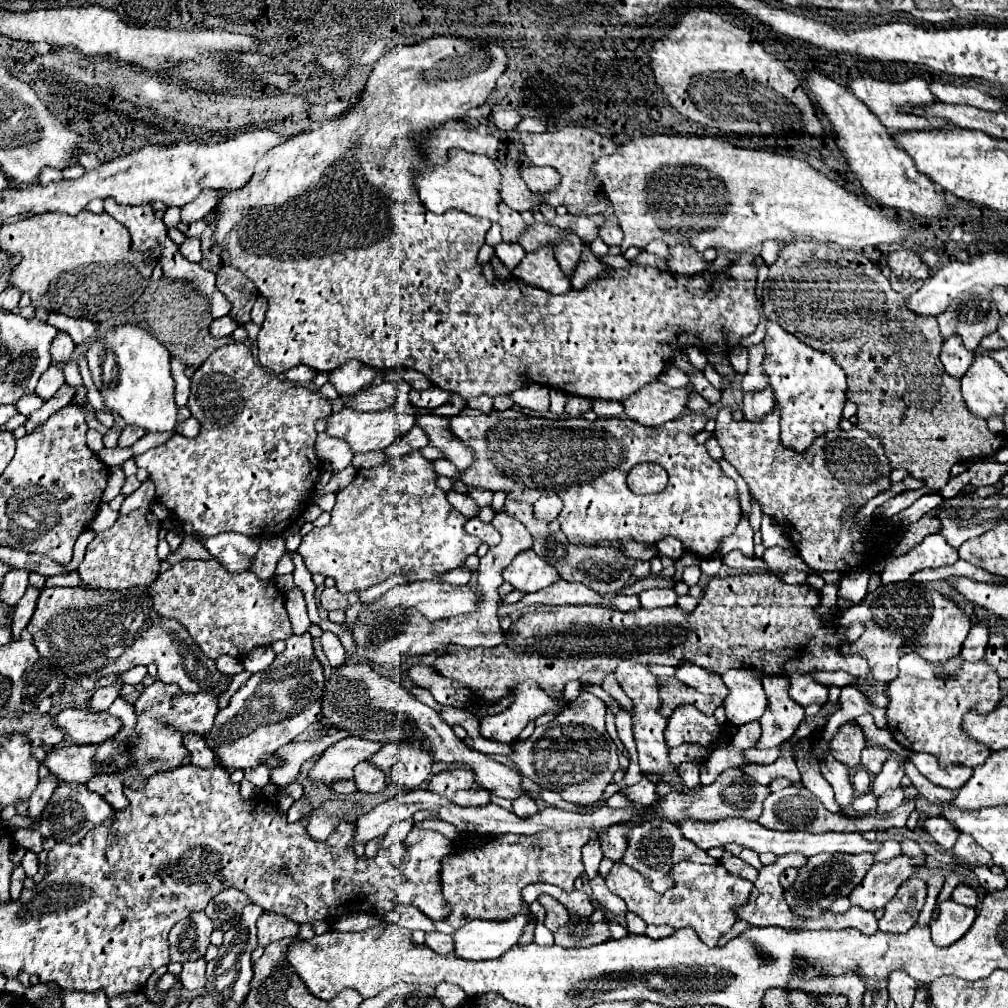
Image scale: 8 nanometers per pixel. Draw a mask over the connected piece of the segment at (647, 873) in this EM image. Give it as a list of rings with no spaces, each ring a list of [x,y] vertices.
[[[652,818],[648,822],[632,826],[632,830],[628,832],[628,850],[624,854],[624,860],[620,860],[620,864],[628,864],[632,870],[644,874],[644,878],[648,878],[648,882],[652,884],[652,890],[656,890],[658,894],[664,894],[664,890],[670,890],[674,886],[672,878],[668,876],[672,872],[672,866],[682,860],[704,862],[704,864],[716,862],[704,850],[700,850],[694,842],[686,840],[676,824],[664,818]]]

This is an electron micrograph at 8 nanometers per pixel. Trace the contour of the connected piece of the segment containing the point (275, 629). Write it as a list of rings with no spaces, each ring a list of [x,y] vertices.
[[[216,558],[210,560],[182,560],[170,566],[170,570],[156,576],[150,586],[150,594],[154,598],[154,608],[162,618],[180,620],[190,636],[196,640],[200,650],[216,660],[222,654],[234,656],[242,660],[256,646],[270,646],[276,640],[286,640],[294,634],[292,622],[284,608],[284,592],[276,588],[274,580],[260,580],[250,570],[246,572],[228,572]]]

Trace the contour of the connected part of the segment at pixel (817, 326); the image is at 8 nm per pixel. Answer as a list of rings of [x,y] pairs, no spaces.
[[[800,240],[800,242],[790,242],[786,244],[776,262],[770,266],[770,274],[768,274],[768,280],[764,282],[764,316],[772,322],[778,322],[786,332],[794,334],[800,342],[824,352],[824,354],[832,354],[834,362],[846,372],[848,376],[848,390],[846,390],[846,398],[848,400],[854,400],[858,404],[858,410],[856,410],[856,418],[858,418],[858,428],[874,434],[876,438],[882,440],[884,444],[884,452],[890,460],[890,466],[896,470],[896,468],[906,468],[914,478],[918,480],[924,480],[928,486],[936,486],[936,488],[944,488],[946,482],[950,480],[950,468],[956,464],[956,462],[970,462],[970,460],[986,460],[988,456],[994,456],[1000,448],[1006,446],[1006,438],[1004,434],[994,434],[988,430],[986,426],[986,420],[982,418],[976,418],[974,414],[970,414],[970,410],[966,408],[964,400],[962,400],[962,394],[960,394],[960,380],[954,380],[942,366],[940,362],[940,346],[942,346],[942,336],[940,336],[940,330],[938,330],[938,322],[936,318],[920,318],[916,316],[914,312],[906,310],[904,308],[904,296],[902,294],[896,294],[888,280],[884,280],[884,284],[876,282],[876,278],[884,278],[880,268],[868,260],[864,254],[858,254],[858,252],[852,252],[852,250],[840,250],[840,248],[834,248],[832,244],[822,244],[822,242],[808,242],[808,240]]]

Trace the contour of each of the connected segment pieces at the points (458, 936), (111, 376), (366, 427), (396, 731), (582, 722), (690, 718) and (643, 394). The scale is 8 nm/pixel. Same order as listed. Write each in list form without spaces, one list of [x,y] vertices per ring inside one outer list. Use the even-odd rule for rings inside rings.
[[[528,912],[516,914],[516,918],[510,918],[508,922],[472,920],[454,932],[454,954],[468,960],[498,958],[520,942],[520,934],[524,934],[524,926],[528,926],[532,918],[536,916]]]
[[[130,322],[112,326],[90,346],[88,364],[94,386],[100,390],[104,402],[118,412],[126,424],[136,424],[146,432],[168,432],[176,428],[176,382],[170,372],[170,354],[144,328],[132,326]]]
[[[390,406],[382,412],[356,412],[346,407],[330,416],[326,434],[346,440],[352,452],[384,450],[398,440],[396,408]]]
[[[344,664],[342,668],[332,670],[324,688],[322,714],[328,724],[340,730],[348,728],[354,732],[354,736],[362,736],[368,740],[400,742],[400,740],[410,740],[410,736],[420,736],[424,746],[432,748],[436,760],[472,768],[476,772],[478,784],[490,790],[492,794],[508,800],[516,800],[520,798],[520,794],[528,794],[522,788],[522,778],[520,774],[516,774],[516,770],[490,760],[486,754],[466,748],[464,742],[456,738],[452,728],[444,720],[440,720],[440,716],[430,706],[422,704],[420,700],[410,696],[400,684],[396,684],[386,676],[380,676],[374,668],[366,664],[360,666]]]
[[[584,692],[552,722],[552,726],[588,726],[588,730],[592,730],[596,738],[604,738],[604,742],[608,742],[604,716],[606,704],[600,698],[592,696],[590,692]]]
[[[692,704],[678,706],[668,720],[670,724],[666,728],[666,744],[670,748],[686,742],[712,746],[716,740],[728,736],[728,724],[720,724],[714,716],[702,714]]]
[[[662,382],[642,386],[638,392],[624,398],[624,412],[630,420],[644,426],[660,426],[668,420],[676,420],[686,410],[688,388],[670,388]]]

